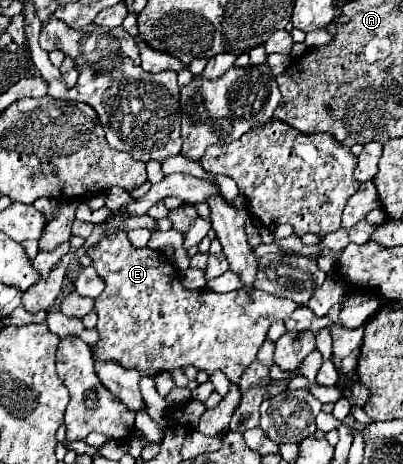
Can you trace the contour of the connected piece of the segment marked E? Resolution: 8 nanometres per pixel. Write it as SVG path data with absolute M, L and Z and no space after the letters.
M112 233L112 235L106 235L100 243L96 243L96 245L88 251L88 255L92 257L94 269L98 271L98 275L100 275L100 277L104 279L104 283L106 283L106 289L96 297L96 309L94 309L94 311L96 311L96 315L98 315L98 325L96 325L96 329L98 329L98 333L100 333L100 341L94 345L92 351L94 351L96 359L114 359L114 361L118 361L122 367L126 367L126 369L136 369L136 371L140 371L140 373L156 375L156 373L160 373L160 371L174 371L174 369L182 369L184 365L194 365L194 367L198 367L198 369L206 369L208 373L212 373L214 369L220 369L230 381L238 383L238 381L240 381L240 375L242 375L242 371L248 367L248 363L254 363L254 361L256 361L256 353L258 353L260 345L262 345L264 339L266 339L268 327L270 327L274 321L278 321L278 319L286 319L286 317L298 307L292 299L274 297L274 295L264 293L264 291L254 291L252 295L244 293L242 289L230 291L230 293L214 293L214 291L210 291L210 289L188 291L188 289L184 289L182 283L180 283L178 269L172 267L170 259L168 259L164 253L154 251L154 249L148 249L148 247L144 247L144 249L132 247L132 243L128 241L126 233Z

